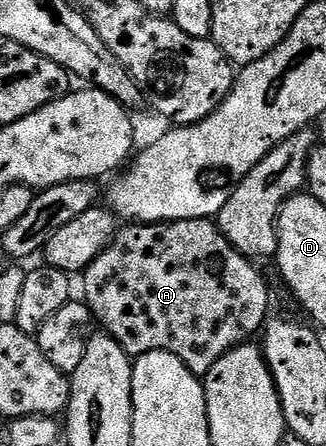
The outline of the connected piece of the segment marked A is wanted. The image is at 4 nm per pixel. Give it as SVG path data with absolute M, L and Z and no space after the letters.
M191 219L190 221L163 221L160 223L129 223L118 228L113 241L98 255L88 267L85 268L83 280L85 280L85 294L83 300L88 309L93 312L94 322L104 332L108 333L123 347L123 351L130 358L142 357L151 351L167 351L179 358L185 366L197 377L204 378L210 367L227 351L231 351L237 345L244 345L253 336L262 332L263 326L270 316L269 310L269 285L265 277L256 269L250 258L244 257L233 244L221 234L221 228L213 219Z

